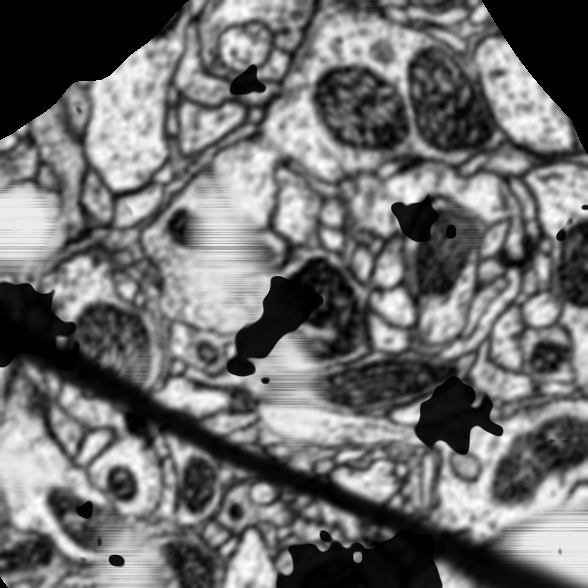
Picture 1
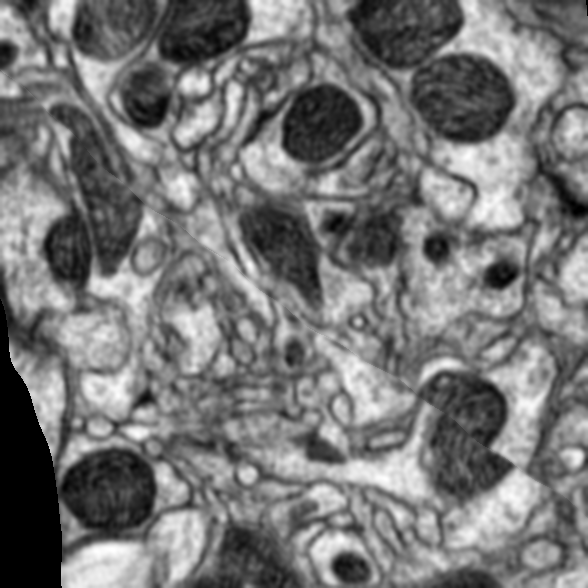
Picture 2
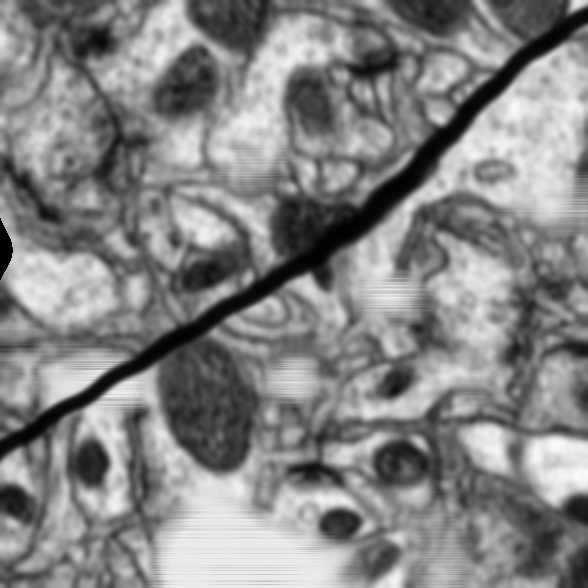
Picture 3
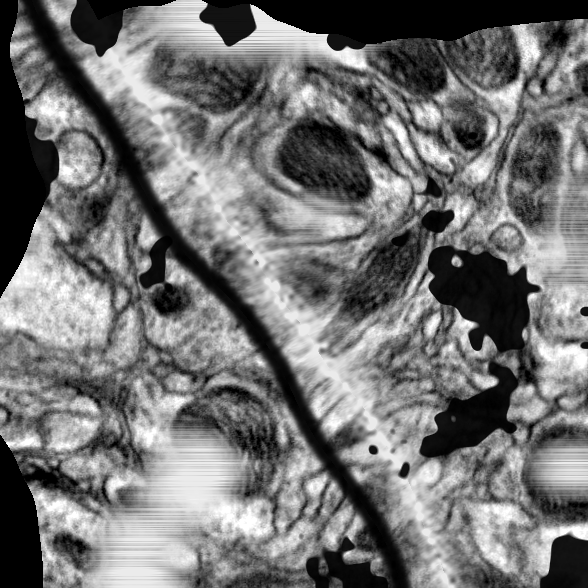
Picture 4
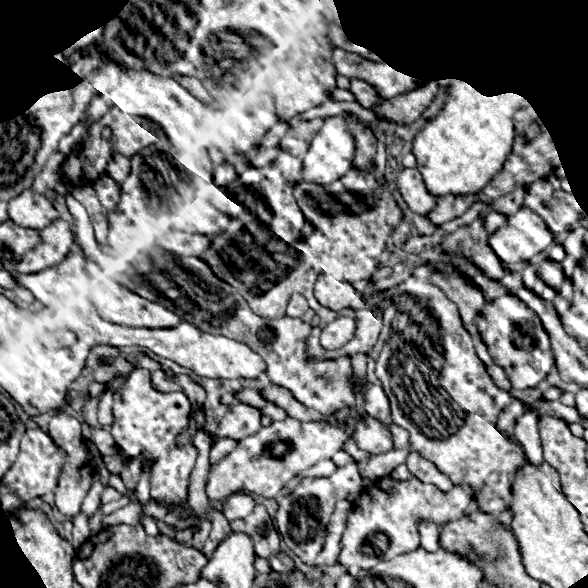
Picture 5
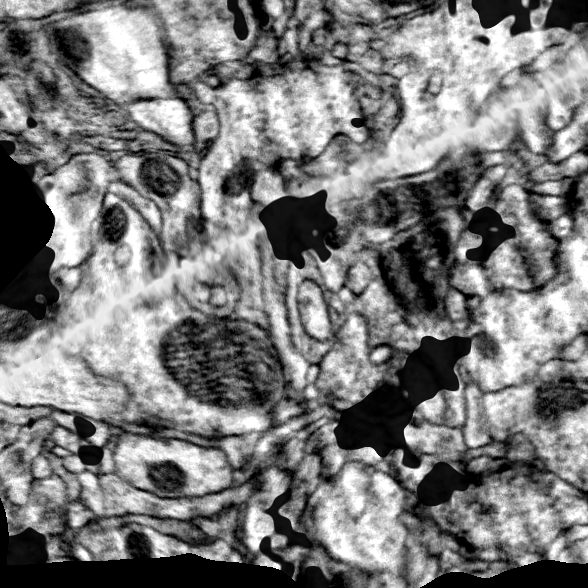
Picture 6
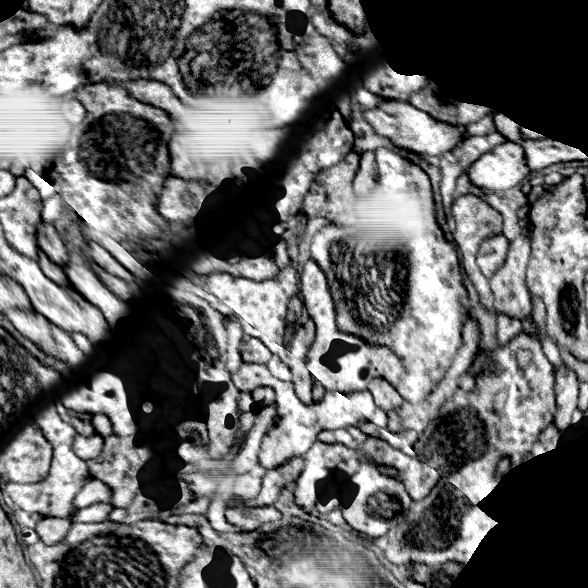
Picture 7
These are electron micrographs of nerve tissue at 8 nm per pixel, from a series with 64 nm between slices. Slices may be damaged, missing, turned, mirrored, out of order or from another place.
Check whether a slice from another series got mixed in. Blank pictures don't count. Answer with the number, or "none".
none

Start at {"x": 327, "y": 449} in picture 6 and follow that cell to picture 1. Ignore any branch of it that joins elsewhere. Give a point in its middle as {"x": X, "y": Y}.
{"x": 98, "y": 202}

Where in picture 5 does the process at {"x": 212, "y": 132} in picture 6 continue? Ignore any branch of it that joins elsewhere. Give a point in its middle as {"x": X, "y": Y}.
{"x": 237, "y": 506}

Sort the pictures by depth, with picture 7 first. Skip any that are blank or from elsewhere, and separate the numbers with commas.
7, 2, 4, 1, 5, 3, 6

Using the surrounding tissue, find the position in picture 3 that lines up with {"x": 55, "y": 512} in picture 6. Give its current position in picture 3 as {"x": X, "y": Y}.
{"x": 32, "y": 587}

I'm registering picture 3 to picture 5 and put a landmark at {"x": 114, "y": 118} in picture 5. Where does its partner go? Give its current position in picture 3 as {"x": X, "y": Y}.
{"x": 315, "y": 22}

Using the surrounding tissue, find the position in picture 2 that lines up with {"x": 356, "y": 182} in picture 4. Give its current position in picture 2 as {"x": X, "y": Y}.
{"x": 299, "y": 143}

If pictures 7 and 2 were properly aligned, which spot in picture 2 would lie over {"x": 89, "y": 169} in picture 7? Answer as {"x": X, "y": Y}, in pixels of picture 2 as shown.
{"x": 287, "y": 138}

